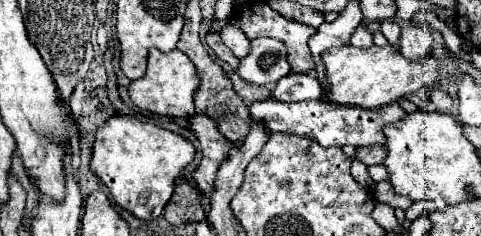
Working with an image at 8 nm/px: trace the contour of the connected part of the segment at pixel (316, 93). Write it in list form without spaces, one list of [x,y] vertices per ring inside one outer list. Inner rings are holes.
[[[287,74],[271,90],[271,98],[283,102],[303,102],[303,100],[321,100],[323,88],[317,78],[307,74]]]

